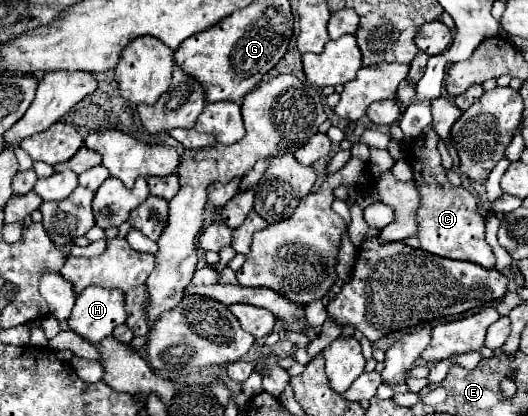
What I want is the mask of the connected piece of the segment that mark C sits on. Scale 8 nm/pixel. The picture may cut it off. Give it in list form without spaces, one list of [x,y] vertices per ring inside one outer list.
[[[430,126],[424,128],[424,132],[416,138],[416,142],[402,144],[404,160],[408,160],[408,164],[412,166],[414,184],[420,192],[420,206],[416,210],[418,232],[412,238],[406,238],[404,242],[412,248],[420,248],[436,256],[444,256],[452,260],[468,260],[484,268],[494,268],[496,258],[492,248],[484,240],[484,218],[478,214],[476,198],[466,188],[454,188],[448,182],[436,146],[438,146],[438,138]]]

